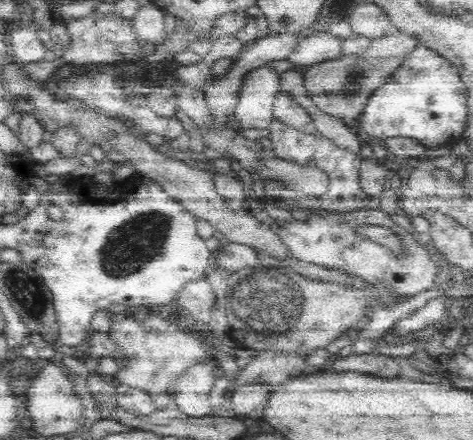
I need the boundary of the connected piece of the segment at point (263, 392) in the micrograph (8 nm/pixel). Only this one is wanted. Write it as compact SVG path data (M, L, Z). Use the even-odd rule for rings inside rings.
M259 380L245 382L234 389L233 402L235 402L236 416L253 416L259 413L266 404L272 388L269 384Z

